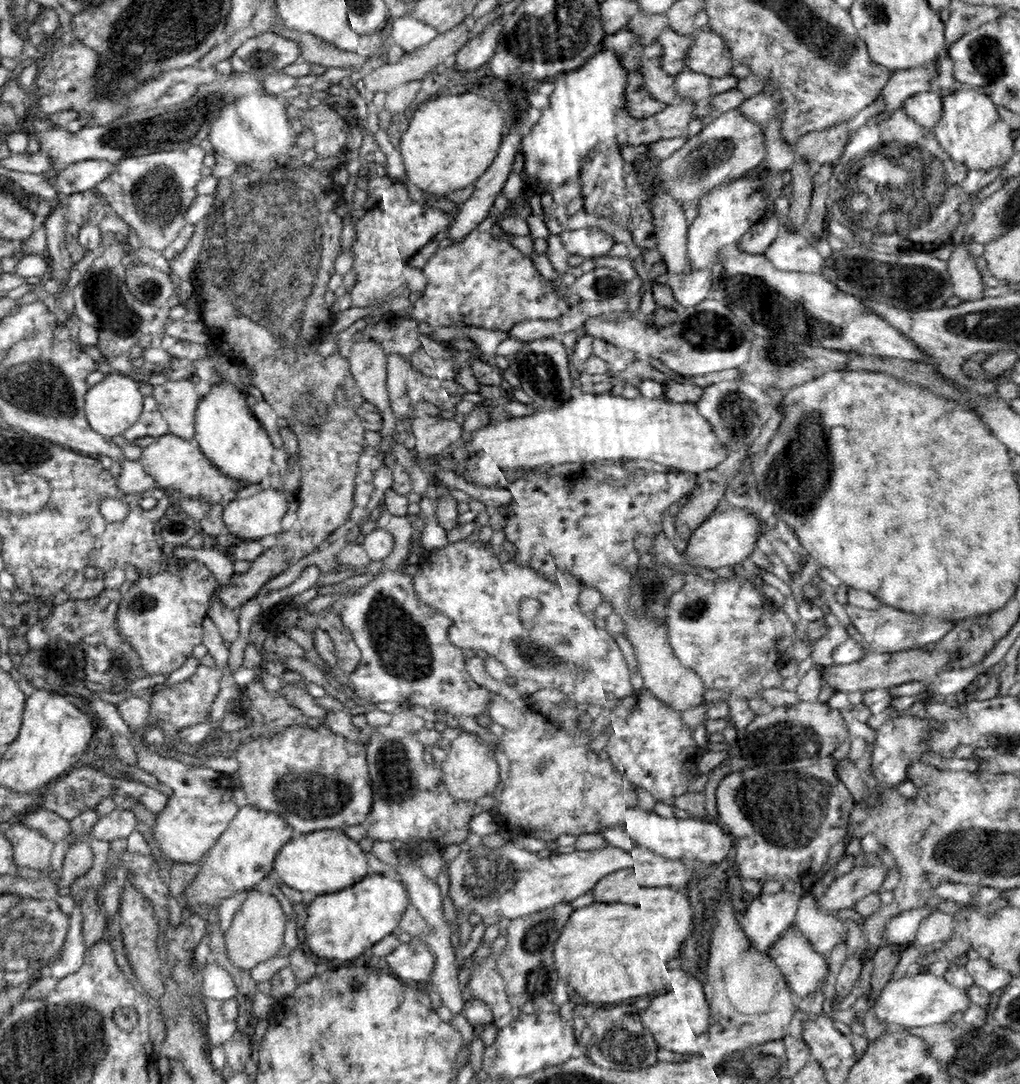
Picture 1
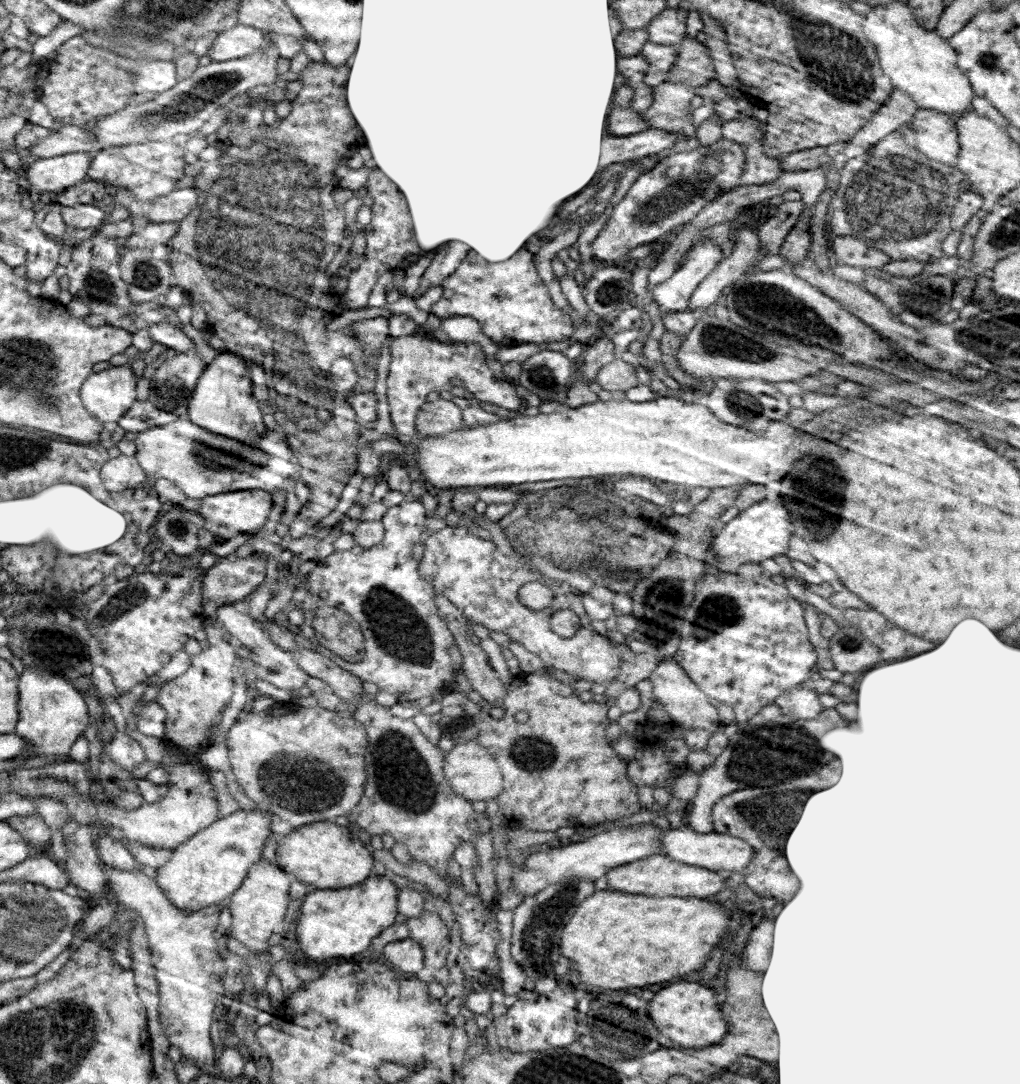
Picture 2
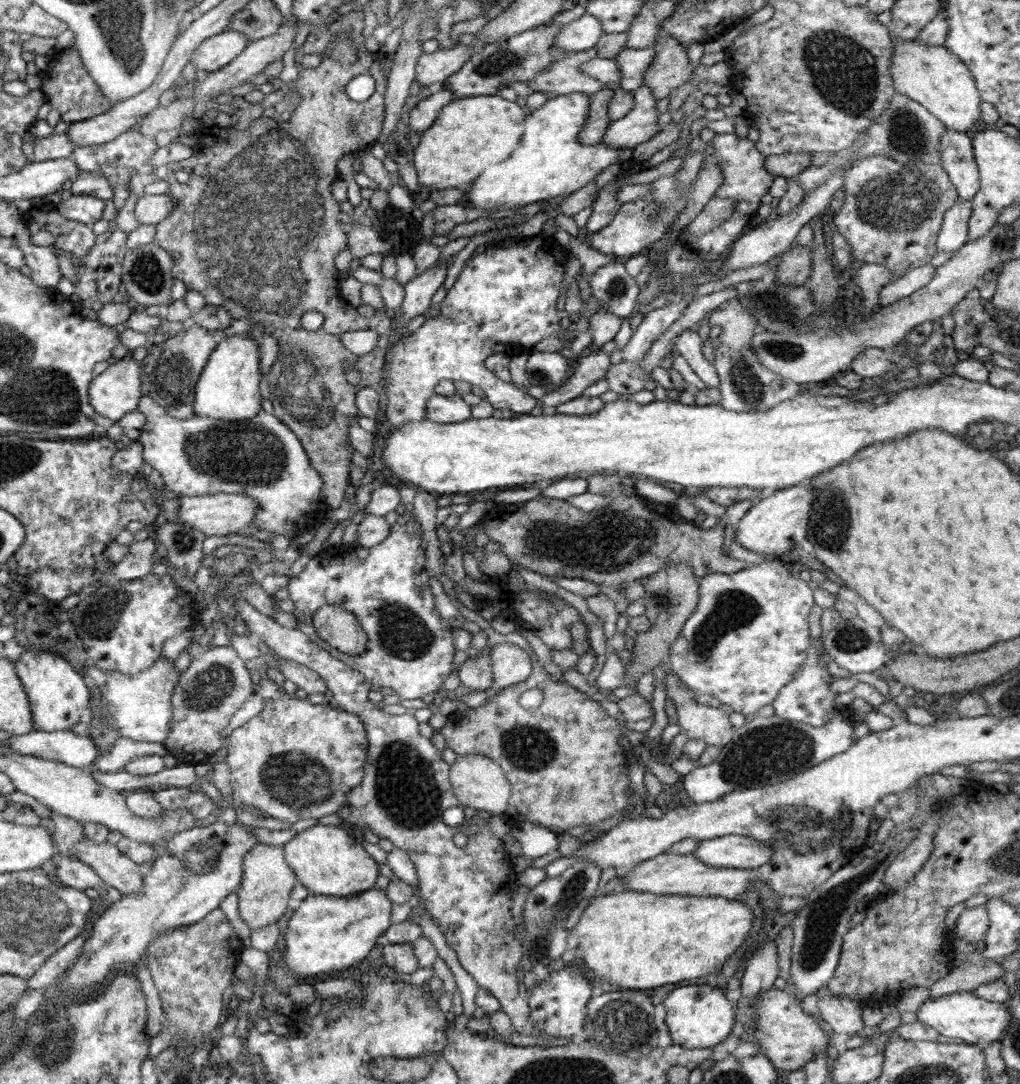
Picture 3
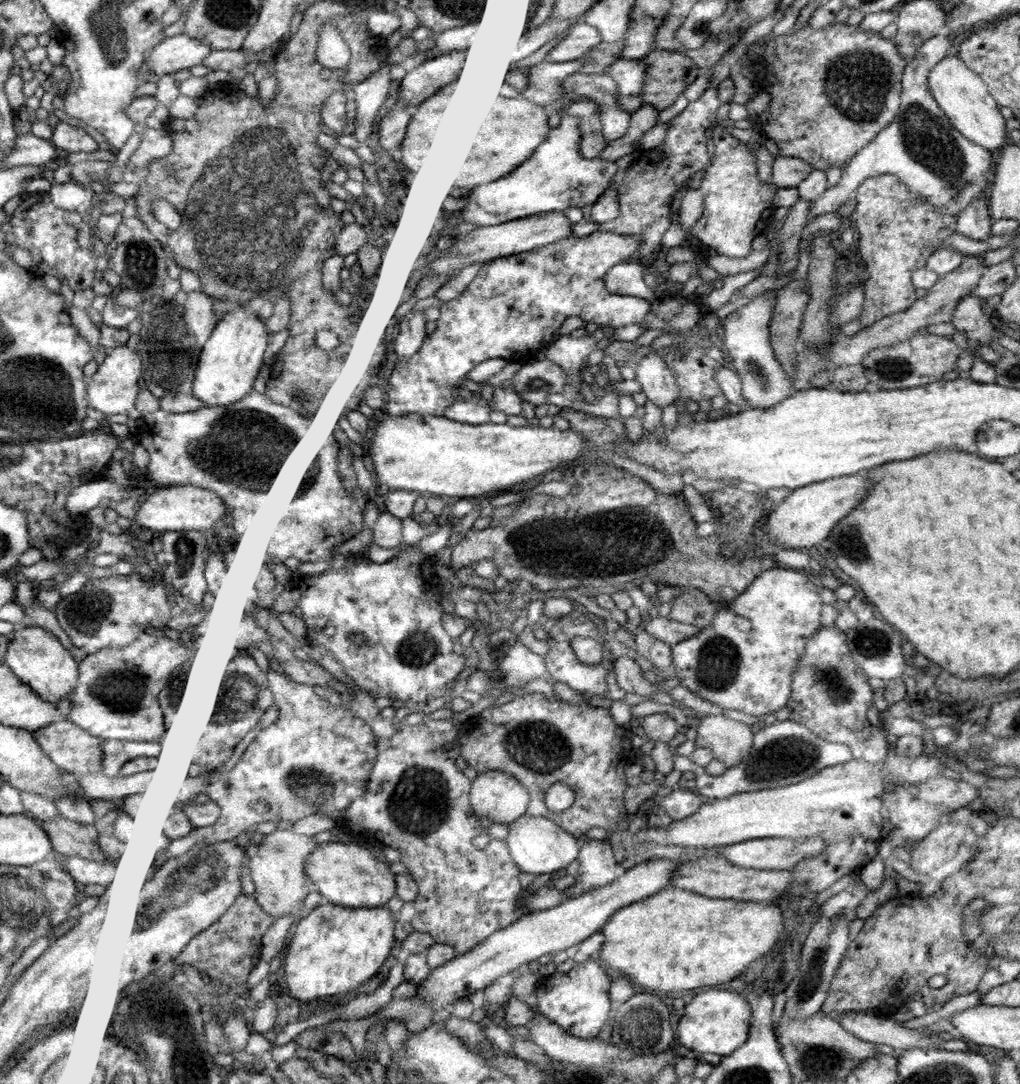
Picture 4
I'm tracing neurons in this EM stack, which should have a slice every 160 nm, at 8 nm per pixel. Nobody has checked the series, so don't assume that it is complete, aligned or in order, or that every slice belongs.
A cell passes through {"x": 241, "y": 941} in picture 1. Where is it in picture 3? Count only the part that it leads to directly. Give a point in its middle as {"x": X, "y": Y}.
{"x": 264, "y": 897}

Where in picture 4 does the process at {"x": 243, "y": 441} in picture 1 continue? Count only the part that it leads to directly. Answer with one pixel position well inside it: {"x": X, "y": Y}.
{"x": 225, "y": 374}

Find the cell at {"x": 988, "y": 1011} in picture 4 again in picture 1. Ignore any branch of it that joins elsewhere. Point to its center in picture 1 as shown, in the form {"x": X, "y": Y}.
{"x": 924, "y": 999}

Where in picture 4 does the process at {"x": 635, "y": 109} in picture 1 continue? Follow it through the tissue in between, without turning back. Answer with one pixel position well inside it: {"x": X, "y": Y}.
{"x": 592, "y": 140}

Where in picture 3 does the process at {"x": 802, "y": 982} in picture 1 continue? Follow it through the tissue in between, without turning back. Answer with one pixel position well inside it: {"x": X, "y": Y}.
{"x": 842, "y": 1014}

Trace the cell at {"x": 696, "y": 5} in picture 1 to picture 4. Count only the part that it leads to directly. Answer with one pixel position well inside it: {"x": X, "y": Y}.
{"x": 649, "y": 12}

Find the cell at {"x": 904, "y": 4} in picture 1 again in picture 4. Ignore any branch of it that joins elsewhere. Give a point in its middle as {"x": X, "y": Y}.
{"x": 964, "y": 98}

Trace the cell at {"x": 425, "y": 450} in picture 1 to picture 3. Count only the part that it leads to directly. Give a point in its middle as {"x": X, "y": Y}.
{"x": 442, "y": 409}

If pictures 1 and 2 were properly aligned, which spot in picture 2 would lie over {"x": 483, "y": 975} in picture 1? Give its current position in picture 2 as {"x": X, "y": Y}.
{"x": 479, "y": 965}

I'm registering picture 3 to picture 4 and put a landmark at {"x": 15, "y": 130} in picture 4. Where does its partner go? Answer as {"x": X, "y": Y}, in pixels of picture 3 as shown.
{"x": 27, "y": 135}

